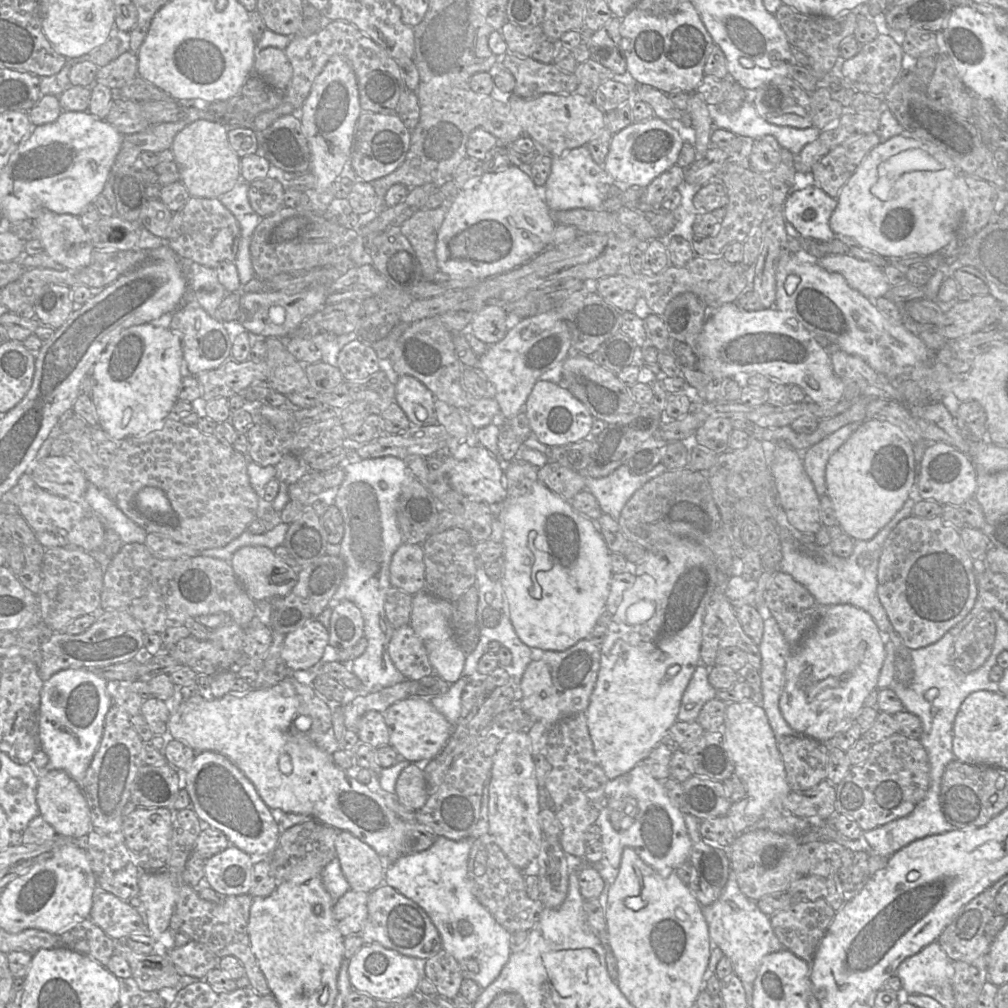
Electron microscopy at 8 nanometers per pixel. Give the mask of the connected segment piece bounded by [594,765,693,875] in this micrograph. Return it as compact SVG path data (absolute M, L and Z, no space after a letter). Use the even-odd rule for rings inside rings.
M636 765L624 775L608 780L605 787L604 807L594 824L599 825L601 829L600 841L603 845L604 856L609 864L616 869L619 869L622 853L626 847L633 848L646 864L662 875L669 875L680 865L689 861L690 850L693 842L687 833L683 815L681 811L672 804L661 781L654 778L642 765ZM613 801L625 801L631 805L633 814L635 815L635 820L630 827L617 830L612 826L610 821L610 805Z

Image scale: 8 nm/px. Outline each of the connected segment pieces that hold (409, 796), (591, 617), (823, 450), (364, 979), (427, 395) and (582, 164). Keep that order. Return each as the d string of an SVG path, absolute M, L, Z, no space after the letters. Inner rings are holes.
M409 764L396 780L395 794L404 807L412 811L422 808L428 798L428 785L423 771L415 764Z
M539 480L534 481L525 494L519 497L505 498L501 503L501 520L503 524L501 543L504 547L502 557L504 571L500 582L509 604L510 620L519 639L529 647L548 651L564 651L580 640L587 638L597 624L599 615L606 608L606 601L610 592L610 580L612 578L611 551L599 532L596 522L576 511L570 501L551 491ZM535 581L538 582L542 589L542 595L539 599L534 598L530 593Z
M861 422L847 424L804 451L802 456L804 467L818 496L827 493L826 466L829 458L860 425Z
M378 943L365 944L350 959L348 975L354 990L366 993L375 1000L394 1000L417 991L418 984L424 977L425 961L404 956Z
M399 375L395 384L395 402L413 425L425 426L436 423L435 396L418 379Z
M583 145L553 156L547 181L537 189L551 212L573 208L600 209L610 196L610 186L605 184L606 175L604 168L593 160L587 146Z

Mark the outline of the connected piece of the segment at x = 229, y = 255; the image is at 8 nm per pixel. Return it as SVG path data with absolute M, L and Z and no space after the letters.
M190 197L185 206L172 215L166 243L181 261L216 268L223 261L236 259L241 231L234 215L217 198Z

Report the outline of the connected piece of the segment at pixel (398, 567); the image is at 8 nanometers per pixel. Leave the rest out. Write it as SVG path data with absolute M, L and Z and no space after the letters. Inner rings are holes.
M401 544L394 552L389 567L390 584L415 595L425 590L425 565L420 544Z

